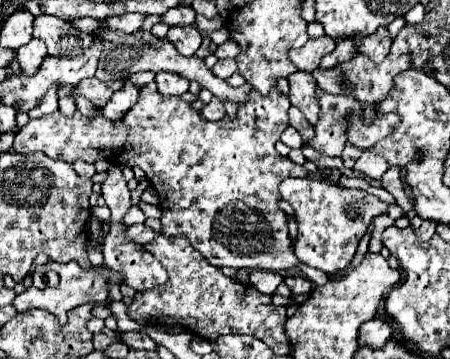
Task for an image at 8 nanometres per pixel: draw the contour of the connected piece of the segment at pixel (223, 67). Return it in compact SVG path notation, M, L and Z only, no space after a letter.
M224 59L224 61L218 61L214 67L212 67L212 73L220 79L228 79L232 73L236 73L236 61L234 59Z

